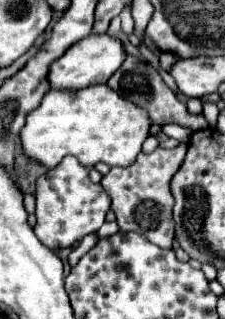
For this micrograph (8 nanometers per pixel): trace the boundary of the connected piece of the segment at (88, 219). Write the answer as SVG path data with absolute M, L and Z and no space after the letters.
M65 158L53 170L47 170L43 176L37 178L37 192L35 192L37 226L33 230L37 238L51 250L71 248L73 244L81 242L85 234L97 232L103 226L109 206L111 206L109 194L99 184L93 184L89 180L89 170L81 166L75 158Z

